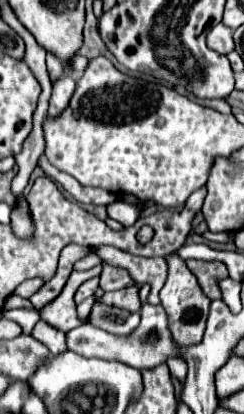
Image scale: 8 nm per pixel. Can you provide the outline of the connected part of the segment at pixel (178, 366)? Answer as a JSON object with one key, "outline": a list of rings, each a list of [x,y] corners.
{"outline":[[[173,357],[173,359],[167,361],[167,365],[169,365],[171,373],[173,373],[177,379],[183,379],[183,383],[185,383],[185,377],[187,377],[187,365],[185,365],[185,361]]]}

